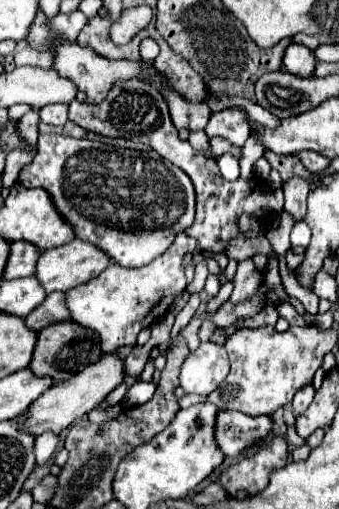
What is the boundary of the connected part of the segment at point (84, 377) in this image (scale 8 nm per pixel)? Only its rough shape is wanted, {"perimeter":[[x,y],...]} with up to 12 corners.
{"perimeter":[[115,355],[51,385],[23,419],[25,433],[59,435],[123,381]]}

